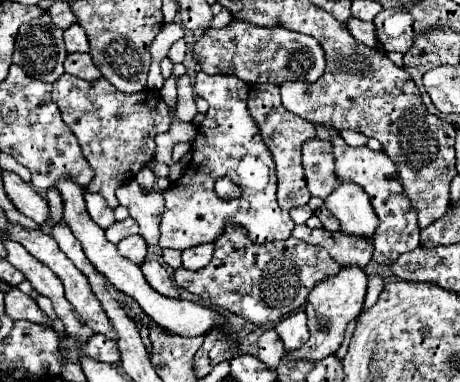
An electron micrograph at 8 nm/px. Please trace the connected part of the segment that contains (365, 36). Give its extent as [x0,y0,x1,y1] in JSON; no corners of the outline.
[346,16,382,50]

